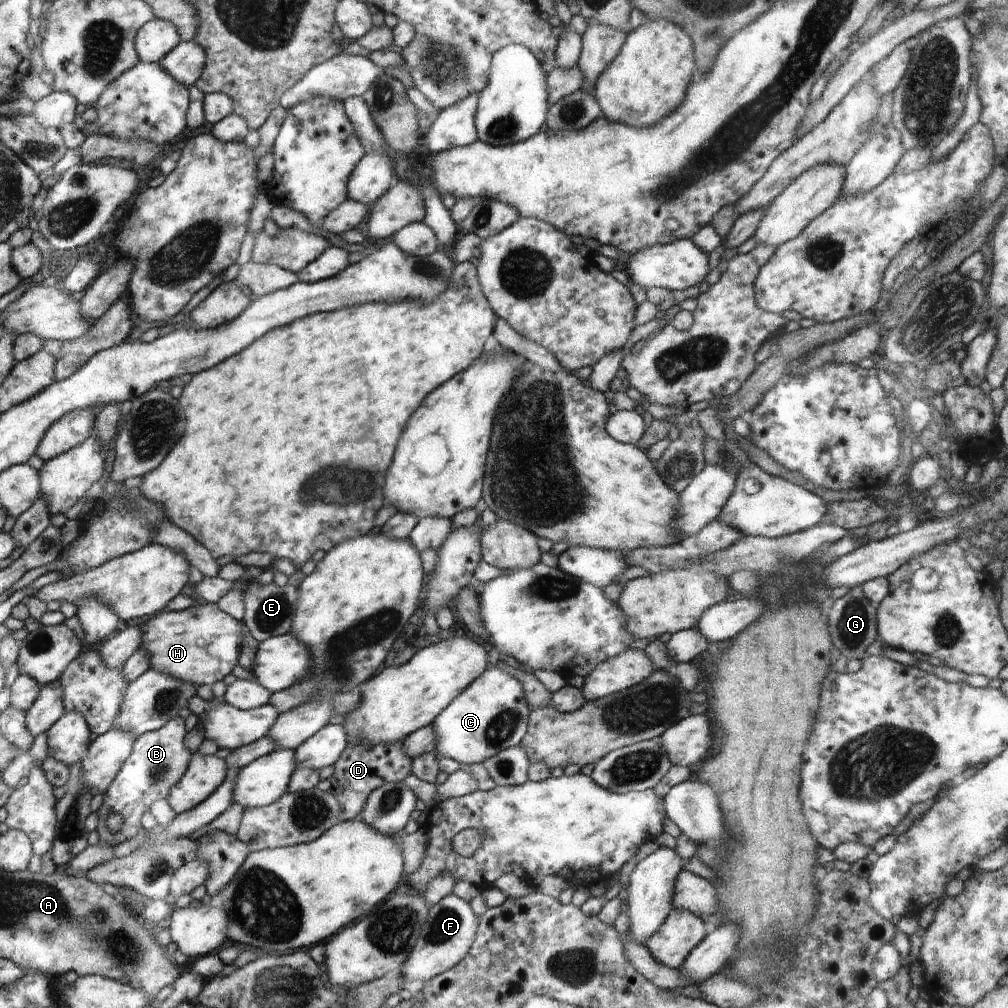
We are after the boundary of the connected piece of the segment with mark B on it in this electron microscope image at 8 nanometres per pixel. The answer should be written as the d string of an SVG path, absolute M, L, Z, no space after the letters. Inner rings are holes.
M176 717L163 728L142 734L135 740L134 751L131 757L120 768L111 787L104 794L104 802L97 811L98 827L96 832L99 842L106 842L109 846L118 845L132 836L136 836L142 828L140 818L158 800L166 799L171 789L182 779L182 774L191 763L191 753L187 746L187 732L190 727L186 720ZM110 814L122 816L122 826L118 832L112 832L106 825Z

